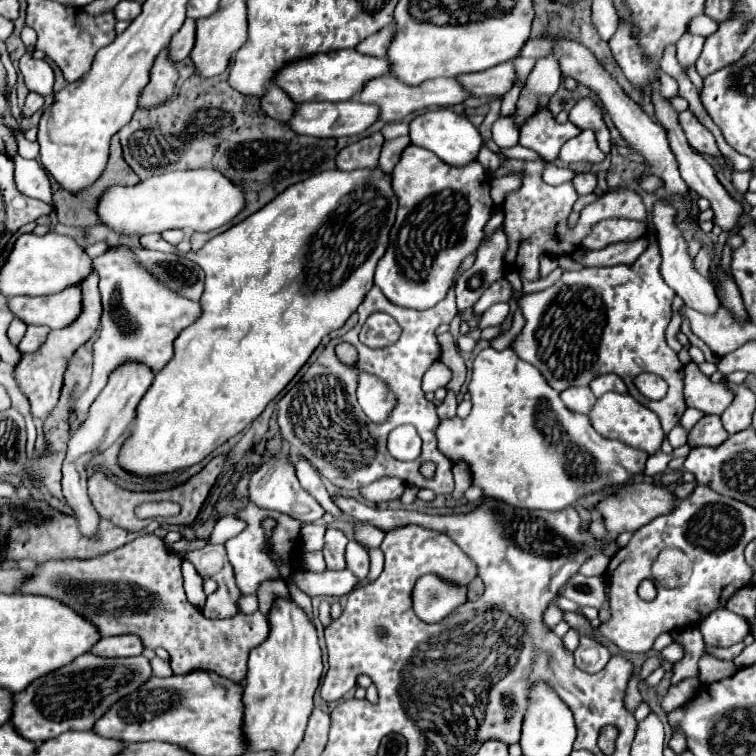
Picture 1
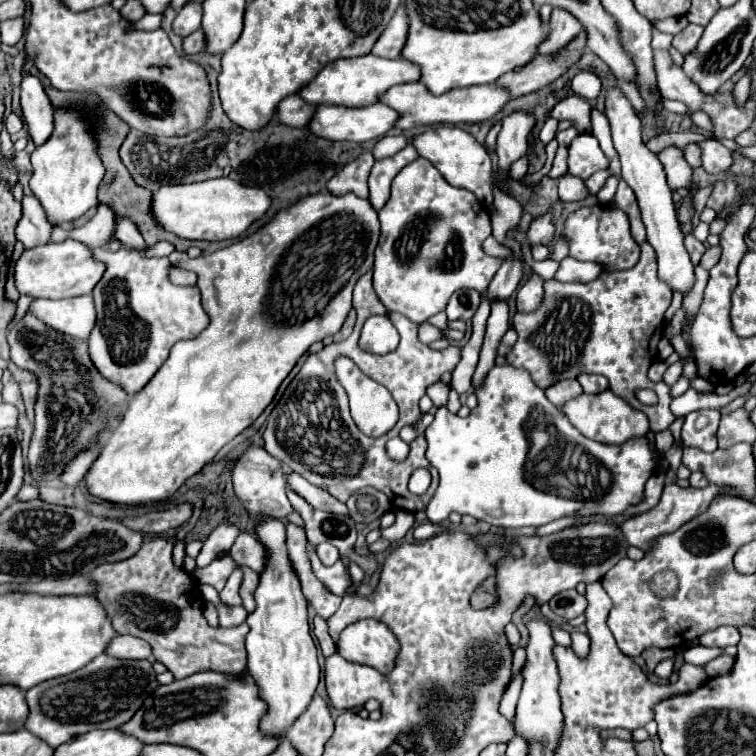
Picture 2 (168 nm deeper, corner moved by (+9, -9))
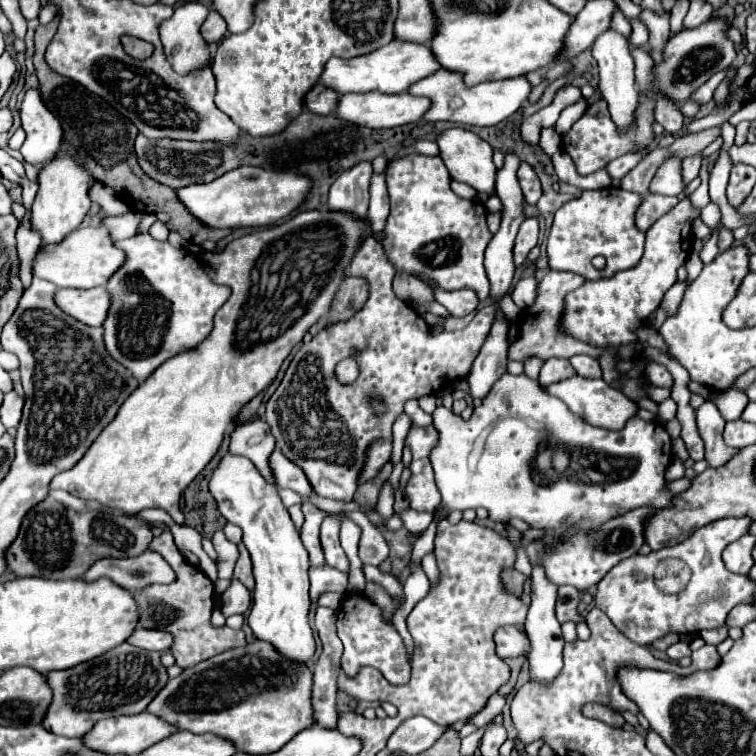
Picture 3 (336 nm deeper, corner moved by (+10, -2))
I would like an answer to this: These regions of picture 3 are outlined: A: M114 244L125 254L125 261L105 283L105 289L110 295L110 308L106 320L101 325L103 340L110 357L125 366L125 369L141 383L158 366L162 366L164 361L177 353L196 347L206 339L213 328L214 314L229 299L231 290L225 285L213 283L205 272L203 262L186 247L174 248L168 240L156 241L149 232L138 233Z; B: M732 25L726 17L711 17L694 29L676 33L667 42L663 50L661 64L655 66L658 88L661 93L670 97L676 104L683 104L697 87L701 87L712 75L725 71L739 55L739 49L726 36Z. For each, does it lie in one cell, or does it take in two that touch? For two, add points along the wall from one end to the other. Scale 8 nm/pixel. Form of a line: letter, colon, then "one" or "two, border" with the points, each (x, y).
A: one
B: one

